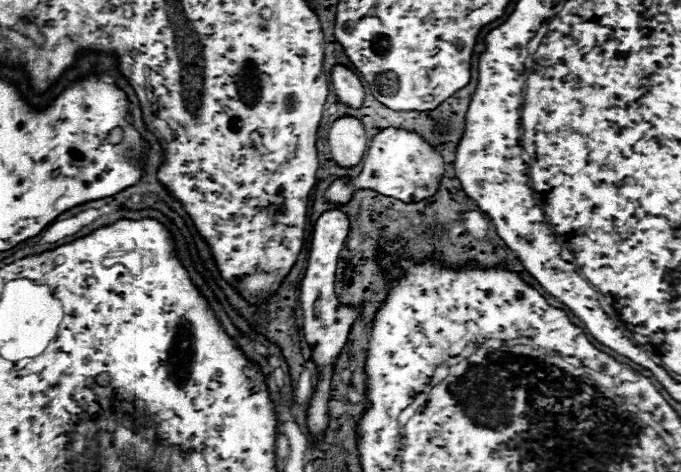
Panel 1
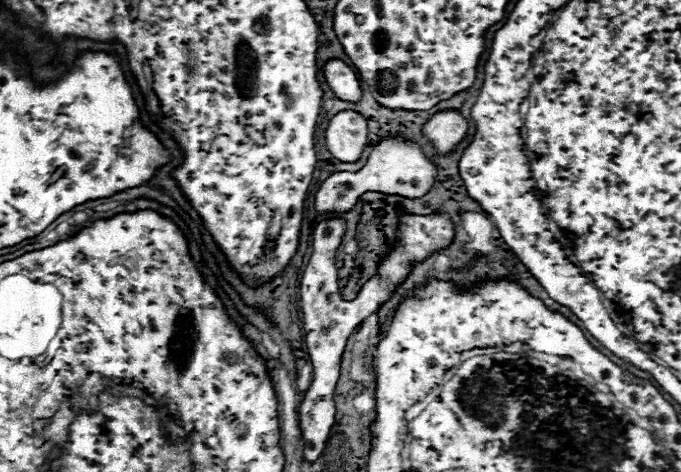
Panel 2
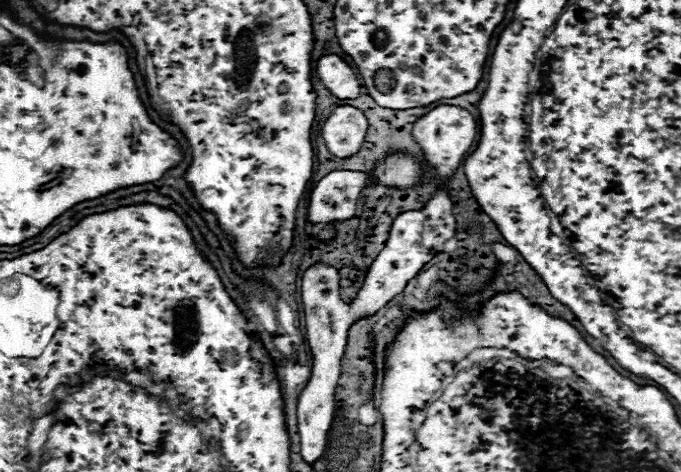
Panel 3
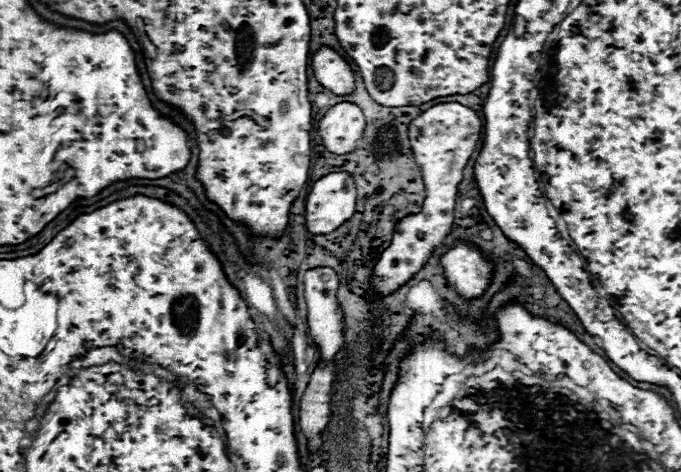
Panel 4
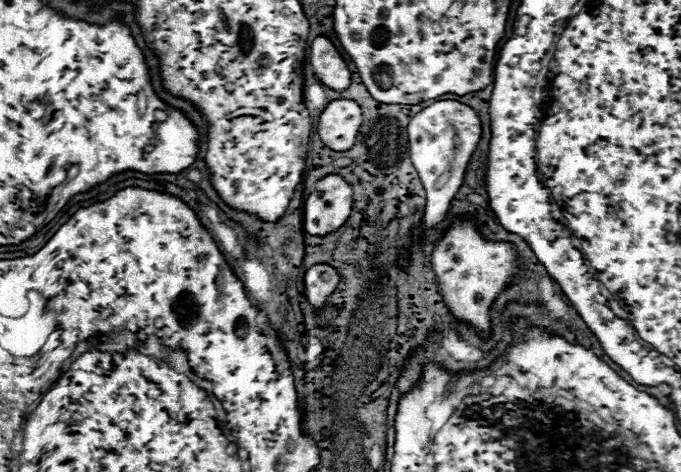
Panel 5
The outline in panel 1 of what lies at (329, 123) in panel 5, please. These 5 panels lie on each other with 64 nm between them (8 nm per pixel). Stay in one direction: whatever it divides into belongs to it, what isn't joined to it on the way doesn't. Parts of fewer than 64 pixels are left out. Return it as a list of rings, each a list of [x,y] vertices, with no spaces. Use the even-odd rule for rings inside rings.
[[[342,116],[330,126],[328,144],[332,158],[344,168],[352,168],[364,158],[366,142],[366,128],[358,118]]]

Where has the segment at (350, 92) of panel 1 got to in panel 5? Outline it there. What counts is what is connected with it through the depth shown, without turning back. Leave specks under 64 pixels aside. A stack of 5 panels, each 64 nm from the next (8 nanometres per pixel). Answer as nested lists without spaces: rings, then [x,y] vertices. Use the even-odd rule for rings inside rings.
[[[316,36],[314,42],[310,44],[308,52],[308,62],[314,70],[314,76],[328,88],[332,90],[344,90],[350,84],[350,70],[332,44],[330,38],[326,36]]]

